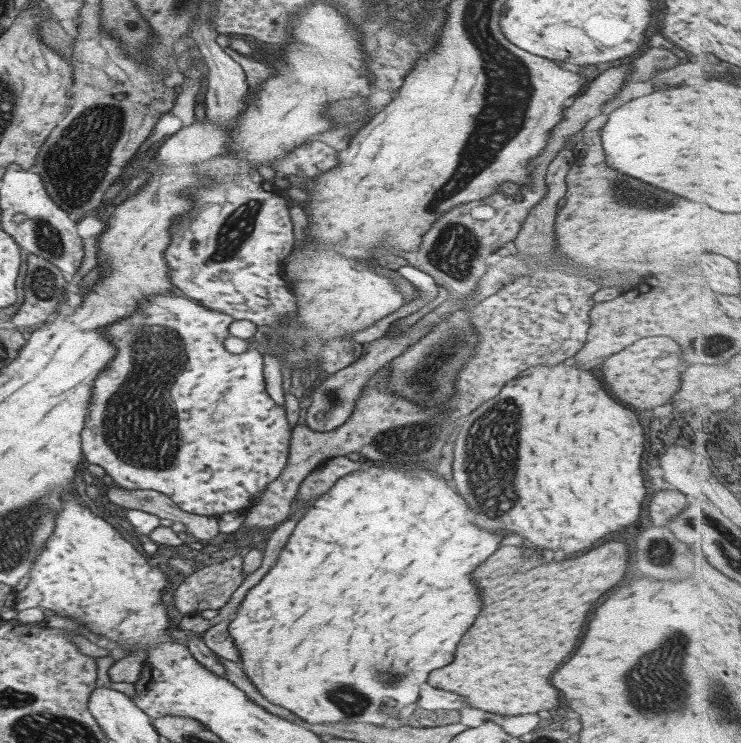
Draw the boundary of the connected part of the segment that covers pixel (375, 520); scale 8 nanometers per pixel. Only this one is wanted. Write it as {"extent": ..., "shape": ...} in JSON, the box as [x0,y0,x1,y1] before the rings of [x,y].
{"extent":[227,462,503,726],"shape":[[[379,462],[364,463],[362,470],[339,478],[331,489],[317,497],[296,522],[293,532],[279,552],[277,562],[251,590],[247,590],[234,612],[233,620],[227,625],[227,634],[230,634],[240,658],[240,667],[257,692],[271,704],[281,706],[293,712],[297,718],[303,718],[303,722],[315,725],[364,722],[382,726],[387,718],[395,718],[403,706],[416,702],[419,686],[427,680],[427,674],[451,662],[457,640],[473,624],[479,612],[479,596],[469,580],[469,572],[497,550],[503,536],[503,532],[489,534],[487,530],[477,528],[465,518],[465,512],[465,502],[453,490],[449,490],[443,478],[423,468],[417,468],[417,472],[405,472],[399,466],[391,467]]]}

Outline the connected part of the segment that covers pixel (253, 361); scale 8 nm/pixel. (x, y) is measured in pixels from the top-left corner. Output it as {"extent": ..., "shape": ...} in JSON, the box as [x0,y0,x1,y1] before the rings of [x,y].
{"extent":[80,294,290,516],"shape":[[[175,294],[147,295],[138,307],[125,319],[107,325],[104,334],[117,348],[115,358],[109,361],[107,368],[95,378],[95,384],[90,386],[90,404],[80,432],[80,443],[83,460],[96,464],[109,476],[114,486],[126,490],[153,490],[165,494],[179,510],[199,516],[219,516],[225,512],[240,512],[250,508],[252,498],[257,492],[263,491],[273,483],[287,462],[290,428],[285,417],[285,408],[275,404],[265,393],[262,375],[262,355],[255,349],[255,343],[248,340],[248,348],[240,354],[232,354],[223,348],[223,340],[230,336],[227,326],[233,322],[231,316],[212,311],[201,305]]]}

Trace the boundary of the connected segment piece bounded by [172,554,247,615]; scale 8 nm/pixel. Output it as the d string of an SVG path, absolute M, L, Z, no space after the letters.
M236 554L221 562L197 569L175 588L172 598L174 610L183 615L197 614L203 610L218 610L227 604L229 596L245 576L247 574L242 574L242 557Z

